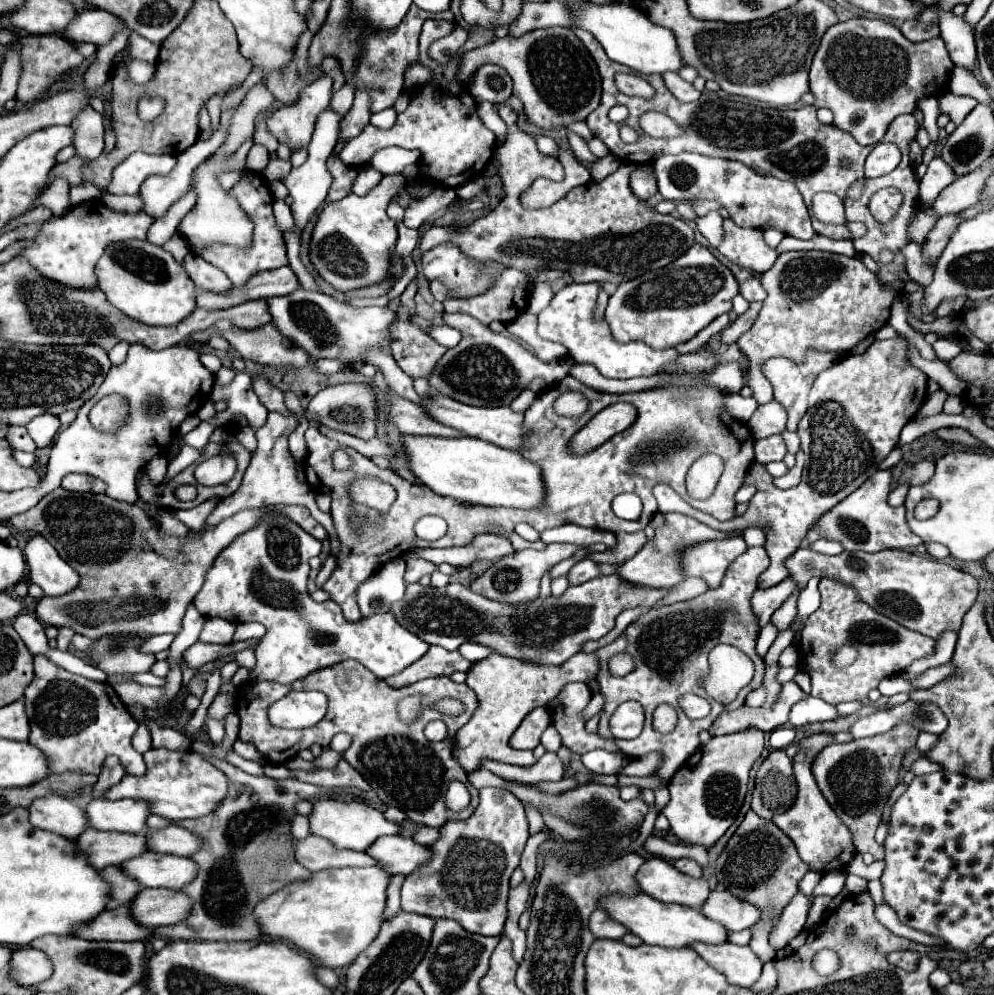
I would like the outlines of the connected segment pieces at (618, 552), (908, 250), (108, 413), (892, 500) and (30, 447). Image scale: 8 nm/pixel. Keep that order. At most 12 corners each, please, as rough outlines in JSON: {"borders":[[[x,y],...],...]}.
{"borders":[[[616,534],[618,546],[594,552],[598,564],[630,560],[644,544],[646,534]],[[916,242],[904,248],[908,274],[920,286],[928,286],[934,262],[926,262]],[[106,396],[90,412],[98,430],[116,430],[126,402]],[[905,483],[893,489],[888,496],[892,507],[904,504],[910,485]],[[10,426],[6,439],[14,450],[34,452],[38,446],[25,427]]]}

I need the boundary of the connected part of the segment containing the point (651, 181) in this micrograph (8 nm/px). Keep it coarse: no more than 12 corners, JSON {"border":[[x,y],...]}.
{"border":[[638,166],[630,176],[634,194],[648,200],[658,194],[652,166]]}

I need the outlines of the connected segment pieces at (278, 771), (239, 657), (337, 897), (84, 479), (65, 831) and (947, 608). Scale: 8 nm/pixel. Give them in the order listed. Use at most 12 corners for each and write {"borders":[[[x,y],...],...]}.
{"borders":[[[266,764],[264,776],[282,780],[290,778],[290,770],[278,764]],[[252,650],[234,656],[240,668],[252,670],[256,664]],[[324,870],[258,904],[264,938],[338,968],[378,936],[390,874]],[[68,474],[62,486],[70,492],[106,490],[102,480],[88,474]],[[38,798],[34,826],[70,840],[88,830],[70,798]],[[798,548],[796,590],[810,578],[852,586],[862,602],[934,640],[958,632],[978,580],[904,550],[824,556]]]}

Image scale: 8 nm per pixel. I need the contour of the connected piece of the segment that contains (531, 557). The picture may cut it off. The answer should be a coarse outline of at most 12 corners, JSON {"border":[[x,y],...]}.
{"border":[[578,546],[498,558],[470,588],[498,602],[538,596],[542,574]]}

